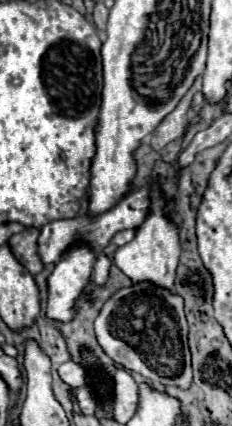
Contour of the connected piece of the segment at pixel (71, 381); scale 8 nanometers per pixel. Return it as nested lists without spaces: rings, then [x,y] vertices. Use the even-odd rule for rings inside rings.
[[[64,362],[64,364],[60,364],[58,374],[60,374],[62,382],[66,382],[72,388],[86,386],[88,384],[88,378],[90,378],[88,376],[88,370],[82,364],[76,364],[76,362]]]

